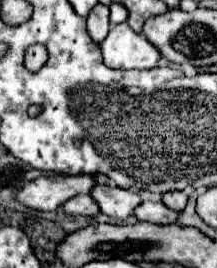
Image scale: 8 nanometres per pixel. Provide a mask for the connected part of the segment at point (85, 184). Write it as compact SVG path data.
M86 174L78 176L40 176L32 182L26 182L22 190L16 192L16 200L24 204L26 208L42 210L42 212L54 212L58 206L62 206L66 200L76 196L74 192L88 194L94 186L94 178Z

